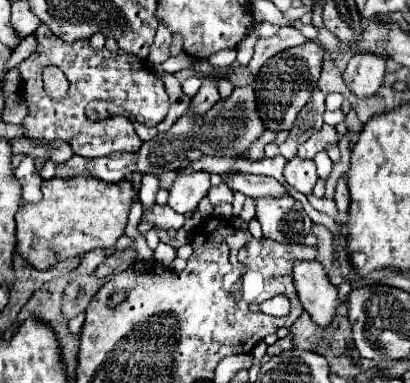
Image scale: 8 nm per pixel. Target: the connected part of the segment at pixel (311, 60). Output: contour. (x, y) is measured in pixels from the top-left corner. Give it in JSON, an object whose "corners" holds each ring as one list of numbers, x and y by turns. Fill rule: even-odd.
{"corners":[[306,42,302,46,278,52,260,68,260,72,254,78,254,90,258,98,260,118,264,120,268,130,278,132,292,128,300,108,310,100,312,90,318,84,322,62,324,62,324,48,316,42]]}

